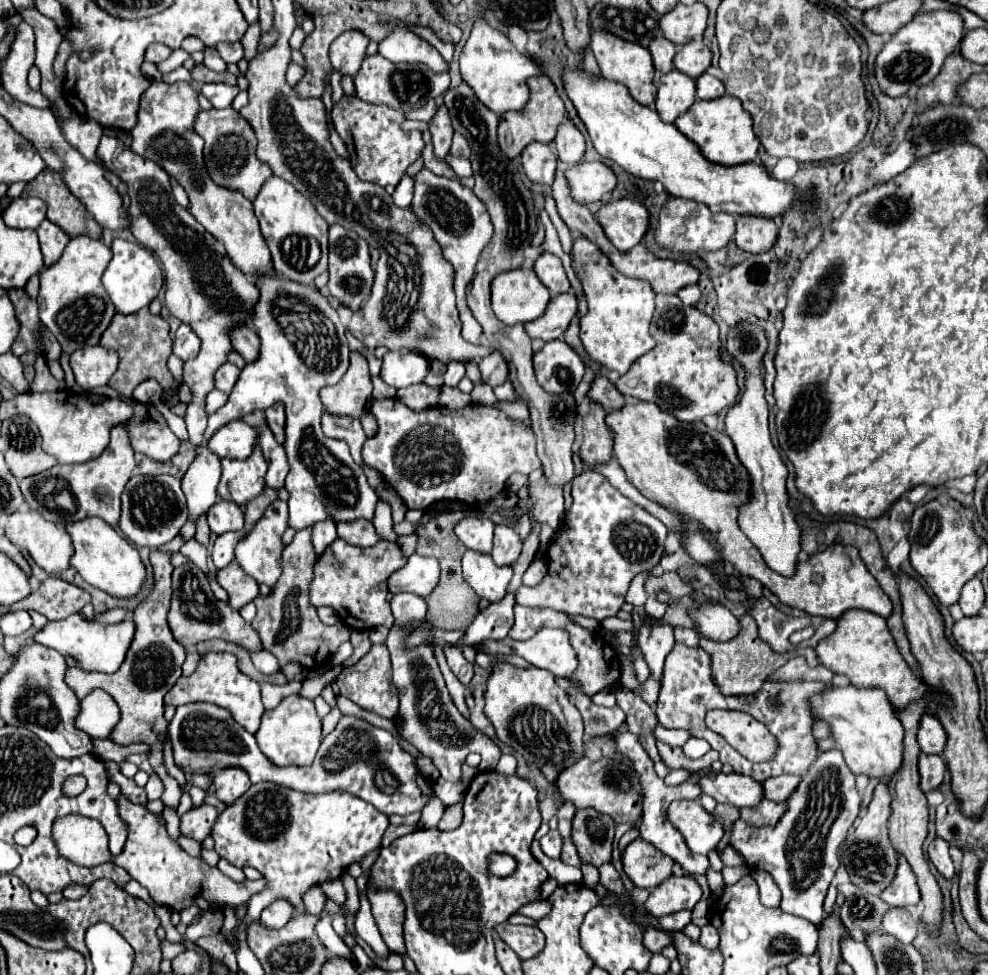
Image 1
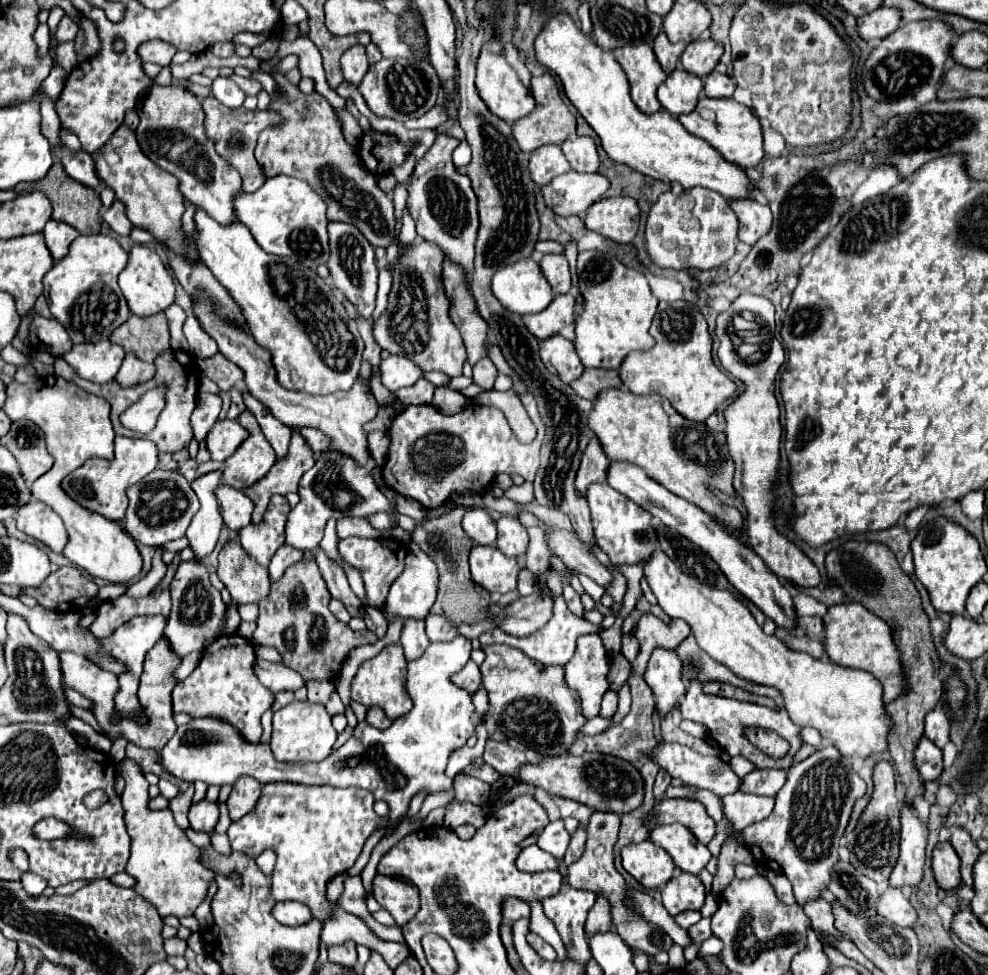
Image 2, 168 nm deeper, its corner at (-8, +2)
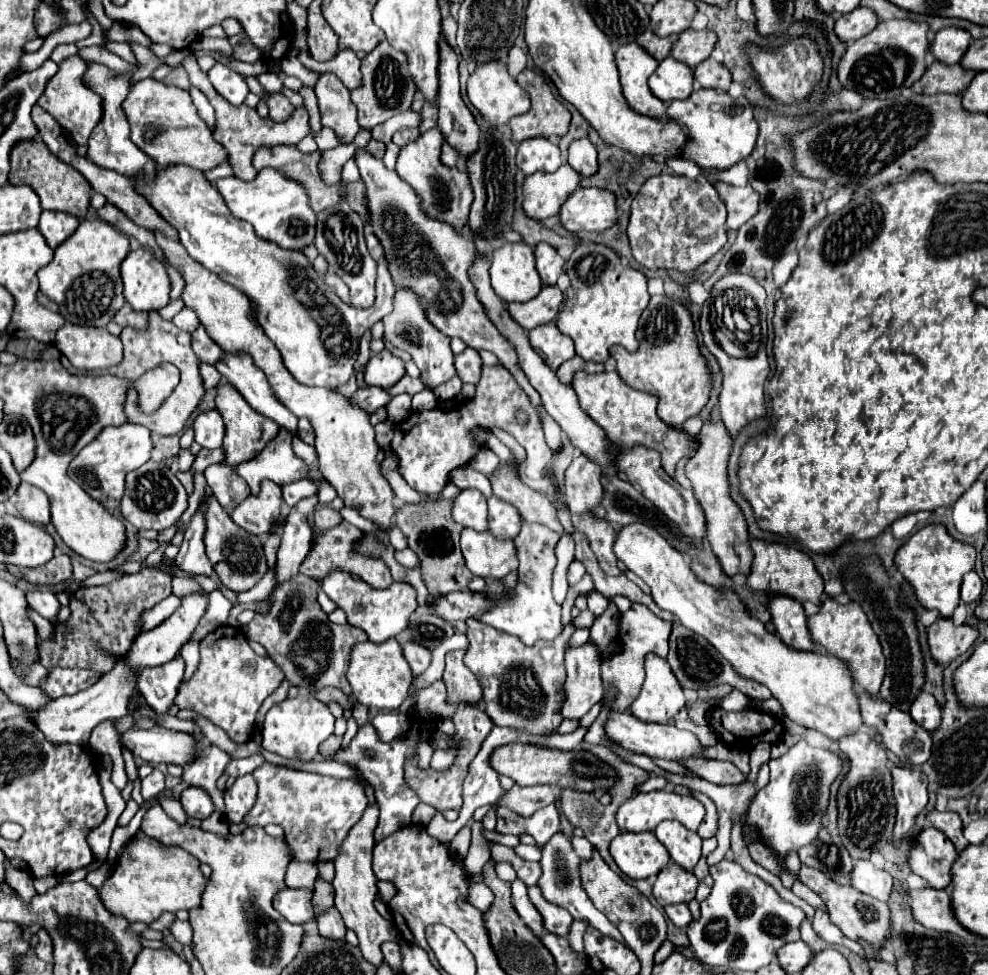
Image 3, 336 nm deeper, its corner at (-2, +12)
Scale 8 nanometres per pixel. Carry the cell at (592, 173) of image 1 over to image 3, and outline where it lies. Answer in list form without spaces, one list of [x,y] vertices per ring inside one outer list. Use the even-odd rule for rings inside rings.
[[[561,165],[553,173],[535,173],[523,179],[523,211],[529,219],[543,221],[559,213],[561,203],[579,187],[579,173]]]

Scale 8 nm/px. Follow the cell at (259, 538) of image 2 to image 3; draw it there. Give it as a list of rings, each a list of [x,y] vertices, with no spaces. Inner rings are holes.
[[[263,481],[261,491],[257,495],[249,495],[243,503],[239,503],[233,509],[231,517],[239,527],[247,529],[249,533],[261,535],[271,531],[271,527],[279,519],[281,505],[281,487],[273,481]]]

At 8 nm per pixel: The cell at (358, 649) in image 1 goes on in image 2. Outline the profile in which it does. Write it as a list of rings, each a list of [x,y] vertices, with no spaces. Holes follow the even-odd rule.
[[[336,691],[332,693],[330,701],[328,701],[325,707],[331,717],[344,714],[345,711],[345,706]]]

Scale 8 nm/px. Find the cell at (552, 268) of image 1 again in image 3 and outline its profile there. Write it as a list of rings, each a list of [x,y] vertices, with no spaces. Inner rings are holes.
[[[539,243],[535,247],[535,259],[537,259],[537,271],[541,275],[543,285],[555,285],[559,275],[563,273],[565,259],[561,259],[557,249],[551,247],[549,243]]]

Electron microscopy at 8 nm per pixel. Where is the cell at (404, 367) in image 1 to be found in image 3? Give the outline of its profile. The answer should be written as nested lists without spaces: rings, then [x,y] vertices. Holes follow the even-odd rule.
[[[387,349],[381,353],[371,355],[369,363],[365,365],[365,383],[369,387],[381,387],[381,389],[391,389],[401,377],[405,375],[405,363],[391,355]]]

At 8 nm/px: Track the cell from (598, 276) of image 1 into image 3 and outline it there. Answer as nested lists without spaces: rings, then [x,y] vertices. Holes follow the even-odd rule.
[[[581,243],[565,265],[571,287],[565,293],[565,307],[557,315],[557,327],[575,343],[575,353],[585,361],[605,363],[609,347],[621,345],[627,351],[639,347],[635,339],[637,321],[649,303],[647,279],[641,271],[623,265],[613,249],[599,243]]]

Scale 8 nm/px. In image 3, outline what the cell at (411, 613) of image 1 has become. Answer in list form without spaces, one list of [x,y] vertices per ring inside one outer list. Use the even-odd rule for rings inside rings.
[[[403,643],[403,655],[413,671],[413,675],[421,675],[431,665],[431,653],[417,643]]]

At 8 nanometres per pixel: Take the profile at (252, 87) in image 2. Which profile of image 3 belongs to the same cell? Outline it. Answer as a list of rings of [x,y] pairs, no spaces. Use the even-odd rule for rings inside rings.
[[[281,93],[269,95],[267,105],[269,105],[269,117],[275,121],[287,121],[287,117],[291,117],[291,109],[295,109],[291,101]]]

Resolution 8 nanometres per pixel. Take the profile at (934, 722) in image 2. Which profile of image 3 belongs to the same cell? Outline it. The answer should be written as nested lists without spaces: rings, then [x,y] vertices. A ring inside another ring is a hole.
[[[919,693],[919,697],[913,701],[913,705],[909,709],[909,715],[913,717],[913,721],[917,725],[921,725],[923,729],[927,729],[931,733],[931,731],[935,731],[939,727],[941,707],[939,707],[939,703],[935,701],[933,695]]]

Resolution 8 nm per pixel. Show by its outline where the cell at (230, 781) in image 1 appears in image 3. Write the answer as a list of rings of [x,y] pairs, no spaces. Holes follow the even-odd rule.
[[[253,775],[237,777],[235,785],[225,793],[225,815],[231,823],[241,823],[243,817],[253,809],[257,797],[257,783]]]

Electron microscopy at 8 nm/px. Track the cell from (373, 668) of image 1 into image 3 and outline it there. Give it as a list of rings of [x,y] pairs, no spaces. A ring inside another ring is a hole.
[[[387,639],[385,643],[359,643],[351,649],[349,669],[347,669],[347,681],[353,687],[353,697],[357,703],[369,707],[369,709],[381,709],[381,711],[397,711],[401,703],[407,697],[407,689],[413,681],[413,673],[403,657],[403,651],[397,643],[397,639]]]

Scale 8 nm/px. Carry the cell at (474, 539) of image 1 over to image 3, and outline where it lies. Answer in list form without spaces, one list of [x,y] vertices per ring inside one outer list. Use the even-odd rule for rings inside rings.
[[[463,489],[453,499],[451,515],[463,527],[485,531],[487,529],[487,497],[477,489]]]

